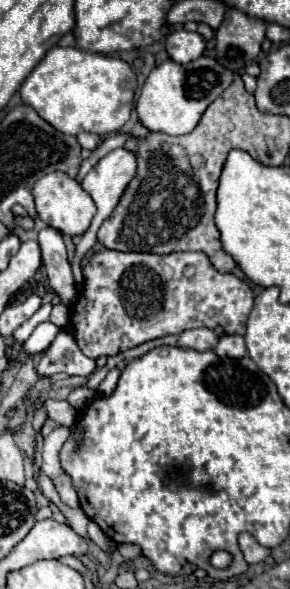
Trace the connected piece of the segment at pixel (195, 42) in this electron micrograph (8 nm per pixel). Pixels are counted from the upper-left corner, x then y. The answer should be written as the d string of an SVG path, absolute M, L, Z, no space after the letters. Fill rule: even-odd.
M175 30L167 36L167 52L171 60L179 64L197 60L203 54L203 50L205 50L205 38L199 32Z

